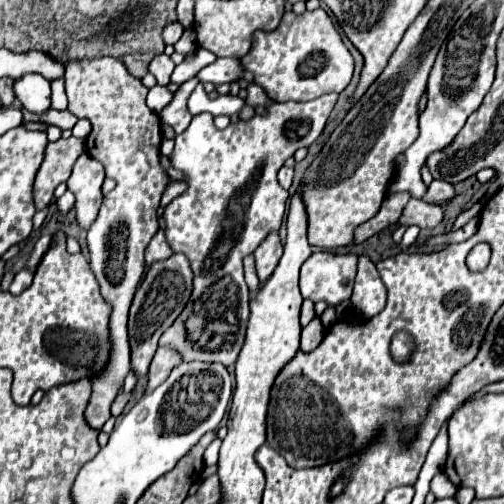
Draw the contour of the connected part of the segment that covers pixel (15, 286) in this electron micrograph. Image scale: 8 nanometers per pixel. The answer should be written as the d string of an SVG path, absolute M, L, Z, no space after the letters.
M29 269L19 271L19 273L15 275L15 279L13 279L11 287L9 287L9 293L19 295L21 291L25 291L25 289L31 285L31 281L33 281L33 271L29 271Z

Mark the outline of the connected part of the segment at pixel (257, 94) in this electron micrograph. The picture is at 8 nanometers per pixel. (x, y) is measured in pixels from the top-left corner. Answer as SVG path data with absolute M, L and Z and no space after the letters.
M251 83L247 87L247 103L251 107L267 107L267 105L271 105L271 101L265 95L265 91L259 89L259 85L255 85L255 83Z

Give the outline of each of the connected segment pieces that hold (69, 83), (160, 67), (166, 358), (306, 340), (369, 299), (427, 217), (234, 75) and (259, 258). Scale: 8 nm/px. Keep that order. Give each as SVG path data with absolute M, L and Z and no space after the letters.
M103 57L103 59L77 59L65 65L65 91L69 97L69 111L79 117L79 119L89 119L91 121L91 133L87 135L87 153L101 161L105 167L107 177L115 179L115 189L111 193L107 193L103 197L101 209L97 219L93 221L93 225L87 231L87 245L91 251L91 269L99 281L101 287L101 295L105 301L109 301L113 305L113 313L111 313L111 361L105 369L105 373L101 377L93 379L93 395L89 401L89 407L85 411L85 419L87 423L101 431L101 427L105 425L105 421L111 417L109 407L113 403L113 399L119 393L123 379L127 377L129 369L131 369L131 349L129 349L129 337L127 337L127 317L129 317L129 307L135 295L135 289L139 287L139 281L143 277L145 271L145 247L149 245L151 237L157 233L159 229L159 221L157 221L157 209L161 203L161 195L167 189L167 185L171 183L167 171L161 167L161 119L157 113L153 113L147 105L145 105L145 97L147 97L147 87L141 83L141 79L133 77L127 67L123 65L123 61L117 61L115 57Z
M163 53L163 55L157 55L157 57L151 61L151 65L149 65L149 71L157 77L157 83L159 83L159 85L169 85L173 69L175 69L175 63L173 63L165 53Z
M159 347L151 365L149 365L147 393L151 393L151 389L155 389L155 385L165 381L167 373L171 373L171 369L181 363L183 363L183 357L179 357L179 353L175 353L173 349L167 349L167 347Z
M319 317L313 319L313 321L311 321L307 327L303 327L303 331L301 331L299 351L301 351L301 353L311 353L313 349L317 349L317 345L321 343L321 339L324 337L324 332Z
M366 255L358 257L351 303L355 307L355 313L363 319L375 317L385 305L385 285L377 273L376 264Z
M411 199L401 215L401 225L417 225L421 229L433 229L441 223L443 211L441 207L433 207L423 203L421 199Z
M217 59L215 63L207 65L205 69L199 71L201 83L211 81L215 87L221 83L235 83L243 79L243 63L239 59Z
M269 233L267 239L261 241L259 249L255 249L255 261L257 261L257 275L259 281L267 281L267 277L275 271L279 259L283 253L283 243L279 239L279 233Z

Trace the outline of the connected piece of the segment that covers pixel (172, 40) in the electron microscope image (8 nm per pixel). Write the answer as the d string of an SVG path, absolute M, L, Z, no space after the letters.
M169 23L167 25L167 29L163 31L163 37L165 37L165 43L169 43L169 45L175 45L179 39L181 39L181 35L183 35L183 25L181 23Z

